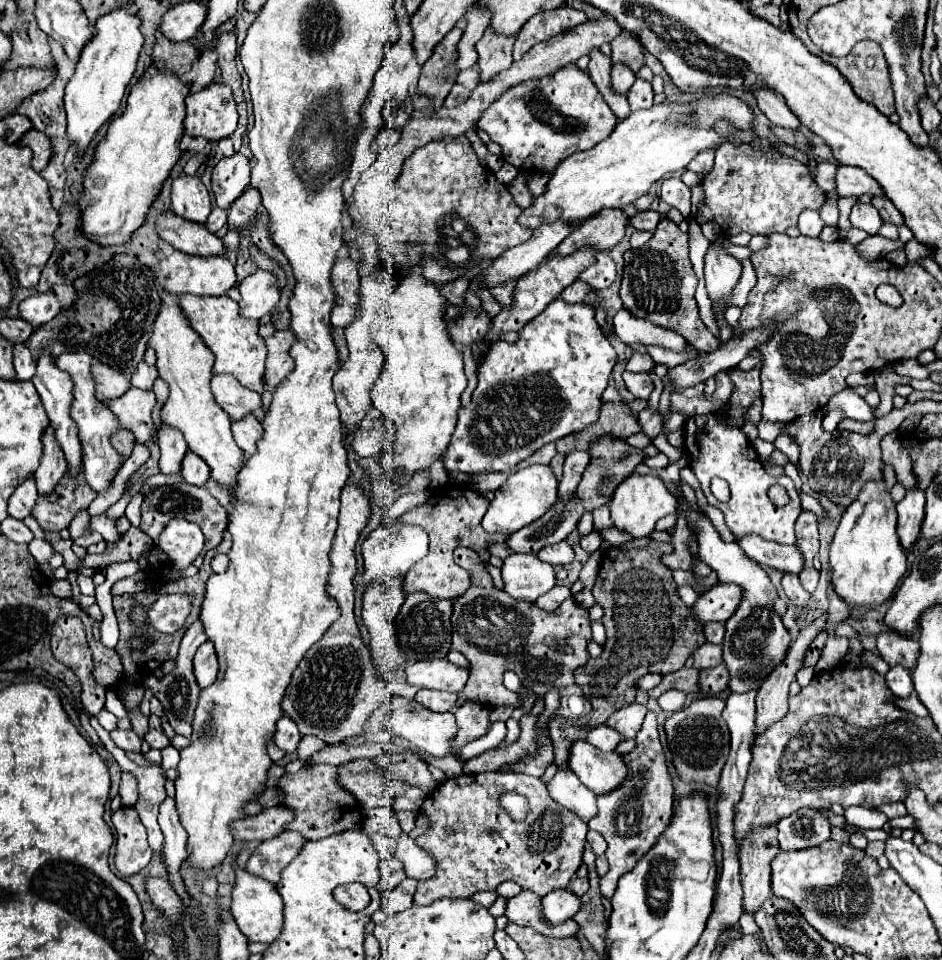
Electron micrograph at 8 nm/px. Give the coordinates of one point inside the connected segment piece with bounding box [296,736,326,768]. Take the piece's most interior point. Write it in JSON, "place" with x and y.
{"place":[308,745]}

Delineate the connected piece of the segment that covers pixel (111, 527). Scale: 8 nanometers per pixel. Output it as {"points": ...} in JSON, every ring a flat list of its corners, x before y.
{"points":[[102,514,102,516,94,516,94,518,90,518,88,528,94,530,94,532,100,532,100,534,104,536,106,542,116,542,116,540,118,540,116,518,108,518,106,514]]}

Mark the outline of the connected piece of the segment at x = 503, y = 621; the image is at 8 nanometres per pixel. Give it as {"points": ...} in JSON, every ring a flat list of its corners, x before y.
{"points":[[456,548,454,560,472,572,472,586,454,600,452,612,452,648,462,652,472,664,470,680,460,692,458,704,472,700,486,706,522,708,518,694,508,692,502,684,502,674,514,670,520,678,536,680,536,696,544,696,550,688,556,688,562,704,554,714,550,714,550,718,560,716,572,720,574,714,568,710,568,698,574,694,584,698,582,688,574,682,574,672,590,660,588,642,592,640,592,630,588,610,570,596,558,610,544,612,532,602,516,600,508,596,508,592,498,590,474,550]]}

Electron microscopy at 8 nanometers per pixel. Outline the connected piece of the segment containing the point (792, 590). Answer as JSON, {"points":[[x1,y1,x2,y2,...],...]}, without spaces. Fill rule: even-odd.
{"points":[[784,574,784,576,782,576,782,588,784,588,786,596,788,596,794,604,800,604,800,606,802,606,802,604,806,604,808,598,810,598,810,594,804,592,804,588,802,588,802,584,800,584,800,580,798,580,796,574]]}

